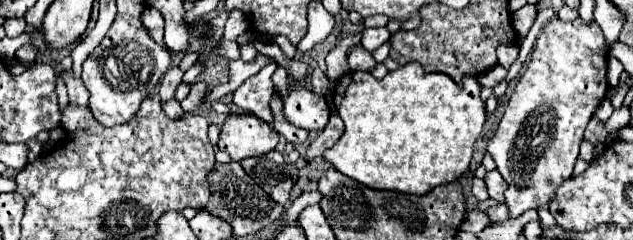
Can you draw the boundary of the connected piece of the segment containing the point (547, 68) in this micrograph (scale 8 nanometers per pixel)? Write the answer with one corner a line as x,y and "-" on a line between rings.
551,18
541,30
535,42
535,50
531,52
527,70
519,76
517,86
507,102
505,114
499,122
499,128
487,146
487,152
493,156
497,170
509,184
503,200
509,218
517,218
531,208
537,210
547,206
553,200
557,186
561,186
561,182
565,182
573,174
585,126
589,124
597,106
607,96
607,88
607,48
597,22
583,24
581,18
573,22

